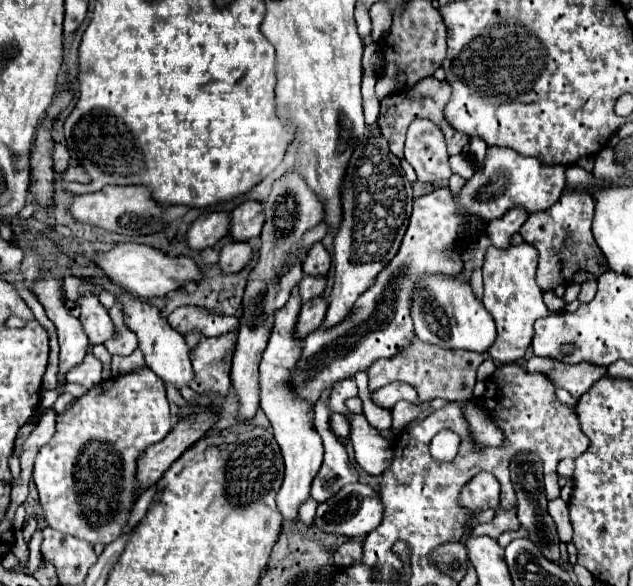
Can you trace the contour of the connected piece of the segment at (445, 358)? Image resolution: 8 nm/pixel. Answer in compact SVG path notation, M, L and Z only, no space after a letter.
M414 336L412 346L390 360L376 360L368 368L368 386L370 390L378 390L390 382L406 382L418 392L418 402L444 398L444 400L472 400L472 388L476 384L476 368L484 360L482 354L466 352L466 350L444 350L432 344L426 344Z

